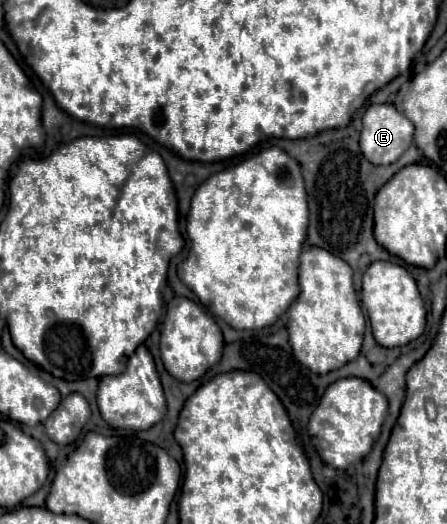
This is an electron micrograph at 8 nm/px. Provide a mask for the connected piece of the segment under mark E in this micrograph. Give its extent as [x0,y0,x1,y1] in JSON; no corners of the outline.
[361,105,413,165]

